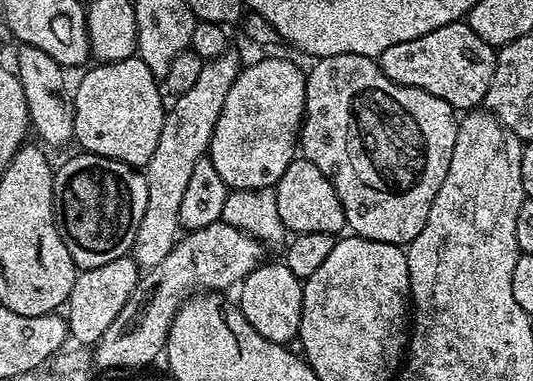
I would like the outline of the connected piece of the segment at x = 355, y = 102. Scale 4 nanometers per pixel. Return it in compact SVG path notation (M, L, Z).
M337 52L334 56L321 58L311 64L312 71L309 69L304 79L306 84L304 120L298 135L298 146L303 157L307 158L310 164L314 164L314 168L318 168L318 172L322 172L322 176L326 176L330 184L334 184L334 192L338 192L347 229L355 237L382 244L394 244L401 248L407 247L408 243L413 242L418 236L418 232L426 228L426 220L430 216L430 204L434 204L434 196L438 196L438 188L442 188L442 180L446 180L446 172L450 168L450 156L454 156L454 140L458 125L457 111L453 110L450 104L446 104L446 100L438 96L430 96L430 92L394 84L380 71L379 61L364 52Z

